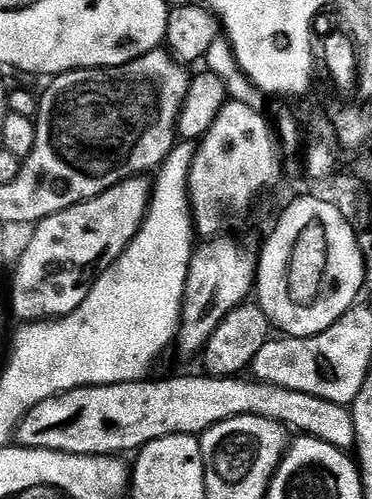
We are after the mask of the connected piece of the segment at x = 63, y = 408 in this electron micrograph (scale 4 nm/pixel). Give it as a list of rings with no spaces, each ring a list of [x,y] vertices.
[[[199,375],[199,377],[166,377],[163,381],[150,381],[151,379],[143,379],[141,381],[121,381],[115,385],[82,385],[78,389],[69,389],[63,393],[57,393],[54,397],[44,399],[40,403],[36,403],[30,411],[28,411],[16,430],[16,441],[21,448],[24,449],[51,449],[57,453],[79,453],[80,455],[88,455],[89,457],[97,457],[99,455],[126,455],[129,449],[133,451],[141,450],[143,445],[152,443],[156,439],[164,439],[172,435],[180,435],[181,433],[189,433],[191,435],[201,435],[207,429],[211,429],[213,425],[219,425],[222,421],[227,421],[233,417],[263,417],[269,421],[275,421],[277,425],[285,425],[287,430],[293,431],[295,434],[315,437],[324,443],[328,443],[332,447],[343,451],[351,450],[354,444],[354,414],[347,406],[337,405],[328,399],[320,399],[320,395],[308,395],[304,391],[292,391],[288,387],[280,387],[271,381],[260,381],[257,379],[249,379],[245,381],[245,376],[236,377],[208,377]]]

